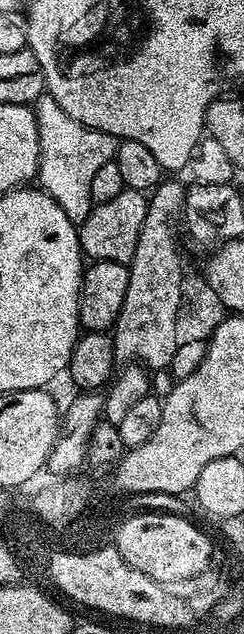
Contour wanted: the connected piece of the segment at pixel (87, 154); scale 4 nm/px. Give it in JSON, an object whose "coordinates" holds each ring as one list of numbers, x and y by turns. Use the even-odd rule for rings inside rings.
{"coordinates":[[44,92,32,103,34,115,38,117,40,132,40,164,38,165,37,185,46,191,68,216,81,224,94,209,92,200,92,179,103,164,115,161,116,140,108,132,88,128,80,120,72,120,60,104,56,104,49,92]]}

